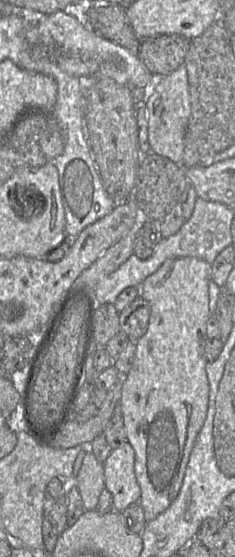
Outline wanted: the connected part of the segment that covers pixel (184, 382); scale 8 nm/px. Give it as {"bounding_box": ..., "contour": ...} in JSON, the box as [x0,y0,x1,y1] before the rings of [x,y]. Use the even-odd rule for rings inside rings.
{"bounding_box":[121,257,211,522],"contour":[[[197,257],[166,260],[159,269],[144,279],[140,296],[150,306],[145,334],[136,343],[132,367],[122,386],[121,408],[127,441],[134,449],[134,472],[141,490],[139,504],[146,522],[164,512],[177,497],[186,472],[190,453],[206,418],[209,401],[208,363],[205,353],[206,324],[210,315],[208,282],[211,264]]]}

